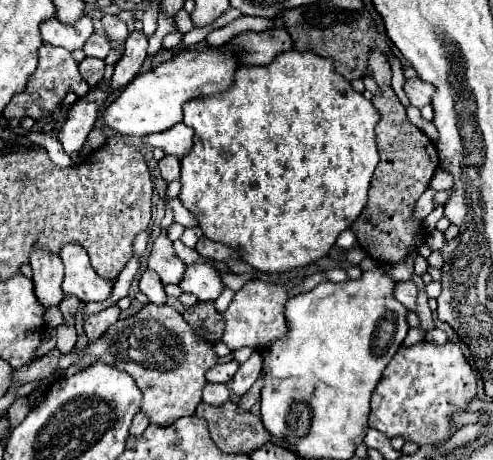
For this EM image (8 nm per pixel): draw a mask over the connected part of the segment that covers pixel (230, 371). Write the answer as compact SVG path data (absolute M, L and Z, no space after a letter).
M228 361L224 365L214 365L210 371L206 371L206 379L210 383L228 383L236 371L238 371L238 363Z

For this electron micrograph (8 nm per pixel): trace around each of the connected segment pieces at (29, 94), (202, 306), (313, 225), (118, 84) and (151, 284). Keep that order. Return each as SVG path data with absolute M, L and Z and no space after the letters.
M42 45L36 73L32 75L28 87L22 93L14 95L12 101L6 105L4 119L8 121L10 127L18 127L24 117L32 117L32 119L40 121L40 119L52 115L52 111L56 111L62 105L62 99L66 97L68 91L74 91L78 97L84 97L90 91L88 83L82 81L82 75L78 71L78 63L74 61L72 53L66 49L54 47L54 45Z
M200 301L194 307L190 307L184 315L184 319L192 323L202 323L208 329L208 339L218 341L222 335L222 323L220 323L220 313L214 309L212 301Z
M292 49L292 51L276 55L270 65L262 65L262 67L242 65L234 73L234 83L228 91L184 103L184 123L194 129L194 145L184 155L184 159L180 159L180 183L182 183L180 201L190 213L194 213L194 217L198 217L202 233L208 239L234 247L242 255L242 259L258 271L286 273L290 269L310 265L316 259L328 255L328 251L336 243L336 237L358 219L358 215L362 213L366 205L370 179L378 165L378 151L376 151L376 137L374 137L374 127L378 121L380 121L380 113L372 105L372 101L356 93L352 85L334 71L332 59L318 57L312 51L298 53Z
M132 31L124 43L124 55L114 67L114 75L110 79L110 89L122 89L126 87L140 71L144 59L146 59L146 47L148 41L142 33Z
M146 269L140 277L140 291L150 299L150 303L156 303L156 305L164 305L166 303L166 291L164 291L164 285L162 281L158 279L158 275L150 269Z

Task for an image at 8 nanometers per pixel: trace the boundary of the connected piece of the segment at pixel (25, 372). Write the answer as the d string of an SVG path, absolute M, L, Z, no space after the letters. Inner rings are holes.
M52 349L52 351L50 351L48 355L44 355L42 359L32 361L30 365L16 369L14 375L12 375L12 383L16 383L16 381L28 383L28 381L40 381L40 379L50 377L50 375L58 369L58 359L60 359L60 355L62 355L62 353L60 353L58 349Z

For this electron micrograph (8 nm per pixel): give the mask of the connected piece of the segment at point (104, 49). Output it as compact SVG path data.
M94 33L84 45L84 53L88 57L98 57L98 59L106 59L110 49L112 49L110 39L106 35L98 35L98 33Z

